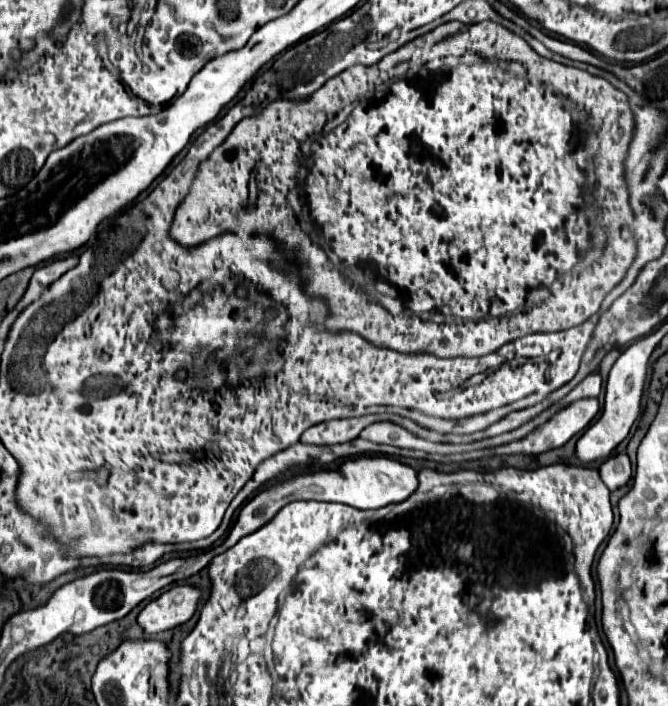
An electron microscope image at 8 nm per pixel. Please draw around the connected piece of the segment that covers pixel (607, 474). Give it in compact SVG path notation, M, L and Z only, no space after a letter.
M615 454L615 456L607 458L599 466L599 472L601 472L601 480L605 482L605 486L609 490L617 490L617 488L625 486L627 480L631 478L631 464L629 464L627 454Z

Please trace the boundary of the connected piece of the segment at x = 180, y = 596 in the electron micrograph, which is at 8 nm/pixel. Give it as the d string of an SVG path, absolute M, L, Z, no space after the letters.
M181 584L163 592L159 598L151 600L141 610L137 620L145 632L157 634L187 622L195 614L199 600L201 600L201 588Z

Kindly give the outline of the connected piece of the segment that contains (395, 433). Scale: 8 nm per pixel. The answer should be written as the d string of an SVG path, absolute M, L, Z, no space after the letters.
M375 422L361 432L361 438L371 440L375 444L395 444L399 448L413 448L413 450L423 450L423 452L439 452L439 454L463 452L463 448L459 448L459 444L429 442L393 422Z

